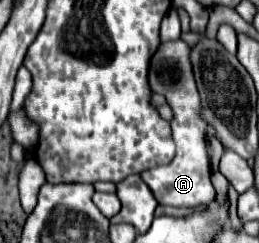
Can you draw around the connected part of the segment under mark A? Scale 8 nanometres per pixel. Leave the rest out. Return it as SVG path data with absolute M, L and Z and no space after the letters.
M182 39L162 43L150 61L150 75L148 75L152 91L162 93L174 111L172 137L176 143L176 157L168 165L144 171L142 179L150 187L150 191L154 193L154 197L160 205L172 205L172 207L210 205L216 197L216 191L210 183L210 163L208 163L206 143L204 143L206 121L198 113L200 111L200 95L196 91L188 55L190 55L190 47Z

